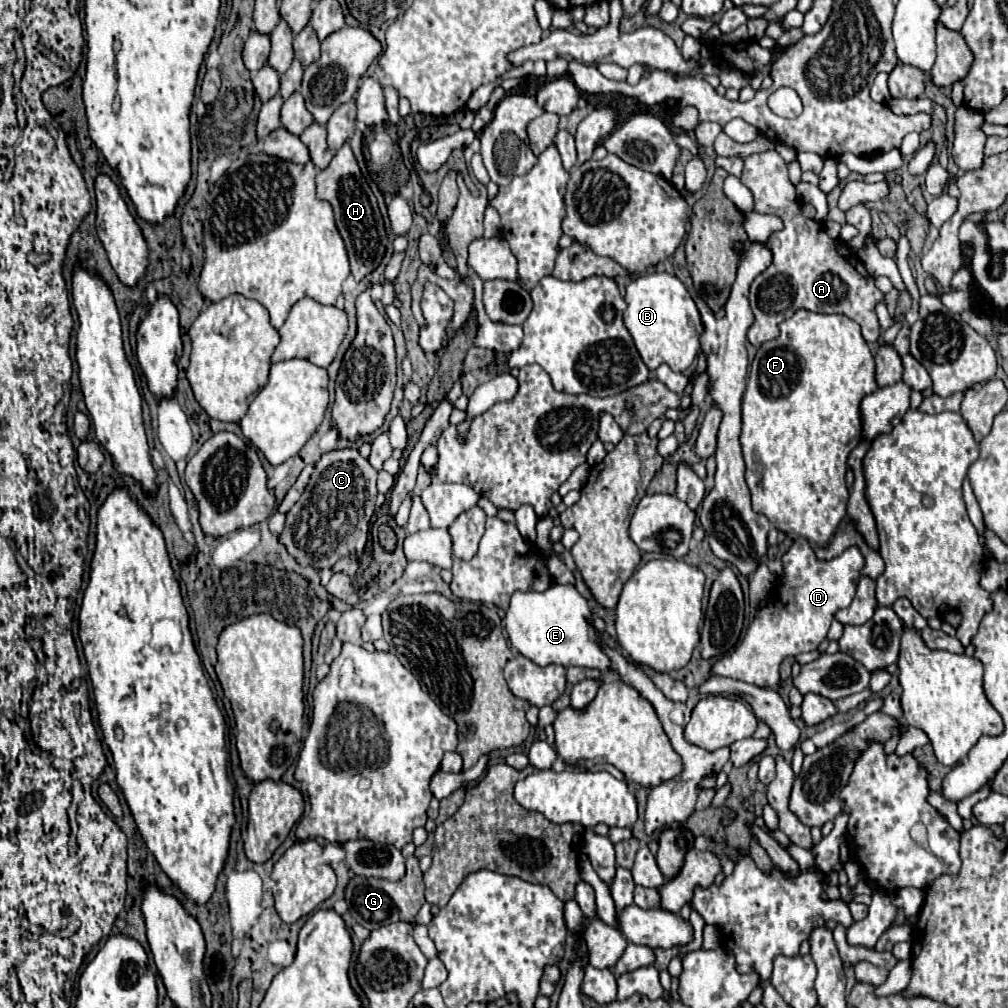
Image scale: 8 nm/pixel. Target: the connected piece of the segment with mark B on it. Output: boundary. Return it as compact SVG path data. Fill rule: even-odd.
M667 272L645 274L629 282L625 292L627 310L625 326L631 332L635 346L649 370L669 364L673 372L685 372L699 352L699 336L703 334L701 314L683 282Z

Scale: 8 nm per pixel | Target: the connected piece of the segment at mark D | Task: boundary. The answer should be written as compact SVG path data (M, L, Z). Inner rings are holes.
M795 538L791 548L781 556L781 564L783 584L777 588L775 600L771 594L767 604L759 608L749 624L743 642L731 652L731 656L717 660L711 674L743 680L761 688L775 688L781 662L787 656L817 650L827 636L835 612L851 604L865 558L857 546L851 546L831 560L819 560L805 538Z

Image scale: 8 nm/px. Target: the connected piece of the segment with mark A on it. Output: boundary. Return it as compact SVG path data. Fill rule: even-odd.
M775 149L748 156L744 160L741 182L755 196L755 212L777 214L785 228L773 232L767 240L773 252L771 266L761 272L751 284L751 308L755 324L749 330L749 342L759 348L763 342L779 336L779 322L791 318L797 310L805 308L821 314L843 314L861 326L867 342L877 342L881 326L875 314L875 306L885 300L877 290L873 276L863 268L857 254L847 250L847 244L833 240L821 224L801 214L801 200L797 200L795 186L787 180L787 164Z

